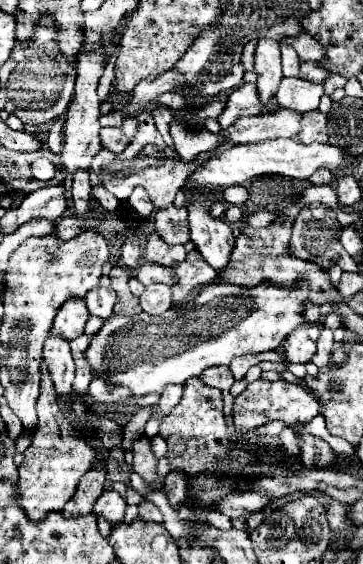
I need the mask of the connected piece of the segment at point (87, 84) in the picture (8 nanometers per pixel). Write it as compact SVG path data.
M86 53L86 55L80 55L78 59L78 77L76 77L76 89L74 89L74 97L72 97L72 103L66 111L66 123L64 123L64 149L60 153L62 157L62 165L64 165L64 171L68 175L76 175L76 171L88 171L90 167L90 161L92 157L102 149L100 145L100 123L98 123L98 117L100 117L100 99L96 95L96 87L98 87L98 79L102 77L104 73L104 67L102 67L102 53Z

